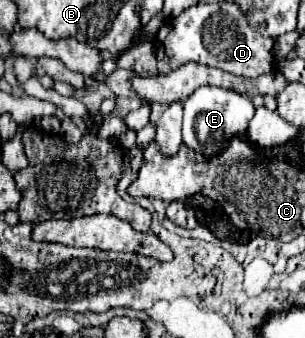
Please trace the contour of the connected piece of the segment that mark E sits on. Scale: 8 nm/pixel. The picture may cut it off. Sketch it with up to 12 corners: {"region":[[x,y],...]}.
{"region":[[216,86],[184,102],[184,144],[204,156],[246,132],[254,104]]}

